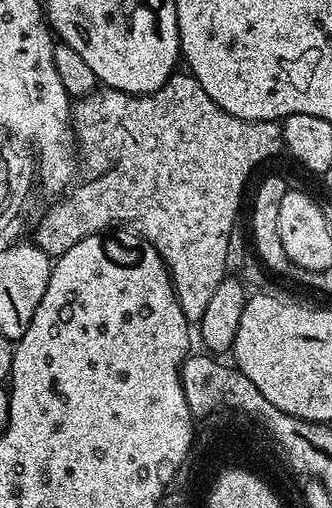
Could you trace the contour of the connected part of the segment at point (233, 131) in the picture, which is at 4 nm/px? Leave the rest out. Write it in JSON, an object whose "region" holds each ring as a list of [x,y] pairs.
{"region":[[[175,73],[160,90],[150,95],[95,89],[73,104],[70,126],[77,154],[82,154],[80,171],[87,179],[79,187],[71,186],[59,198],[63,198],[59,203],[52,204],[43,213],[32,235],[33,243],[46,255],[57,257],[68,253],[68,249],[72,249],[76,241],[84,241],[84,237],[109,232],[109,227],[117,223],[127,223],[162,256],[184,317],[197,325],[204,317],[204,308],[212,293],[216,293],[216,285],[227,278],[228,237],[239,222],[238,206],[242,203],[242,190],[250,174],[265,159],[283,154],[281,122],[238,119],[220,109],[193,75]]]}

